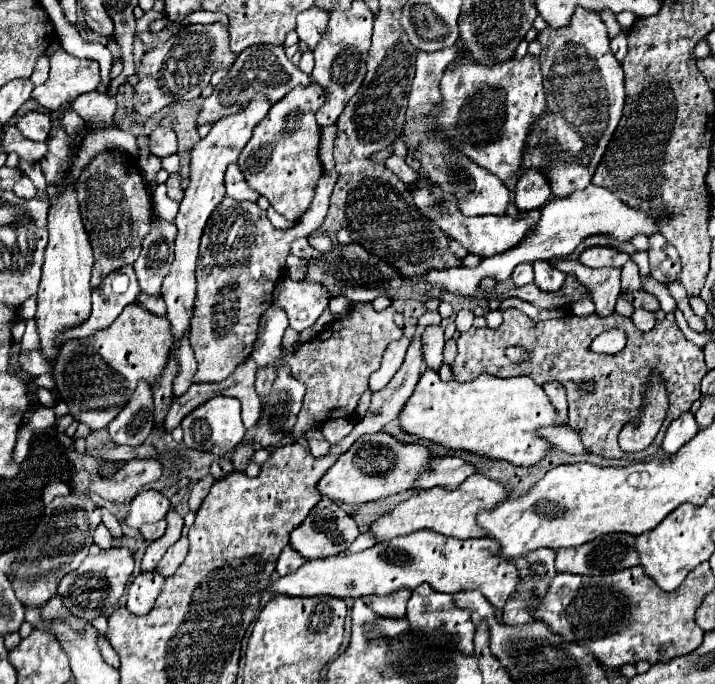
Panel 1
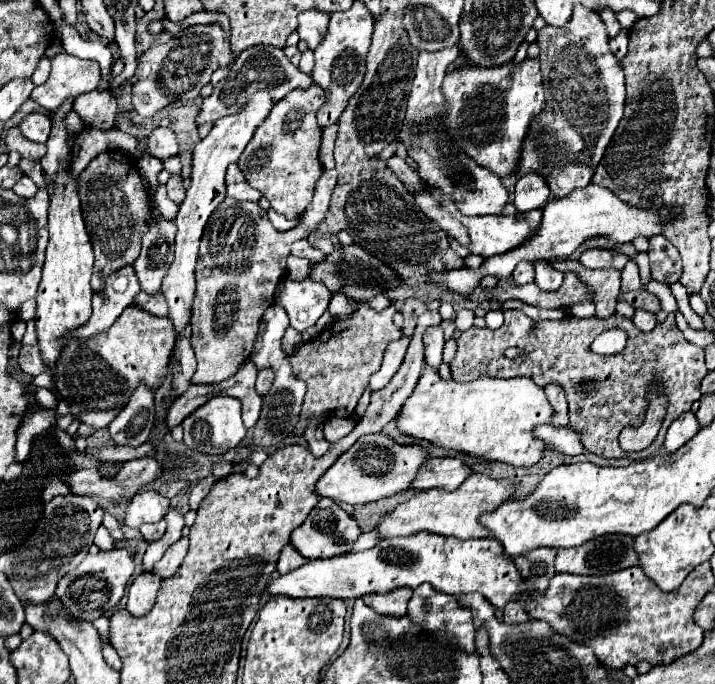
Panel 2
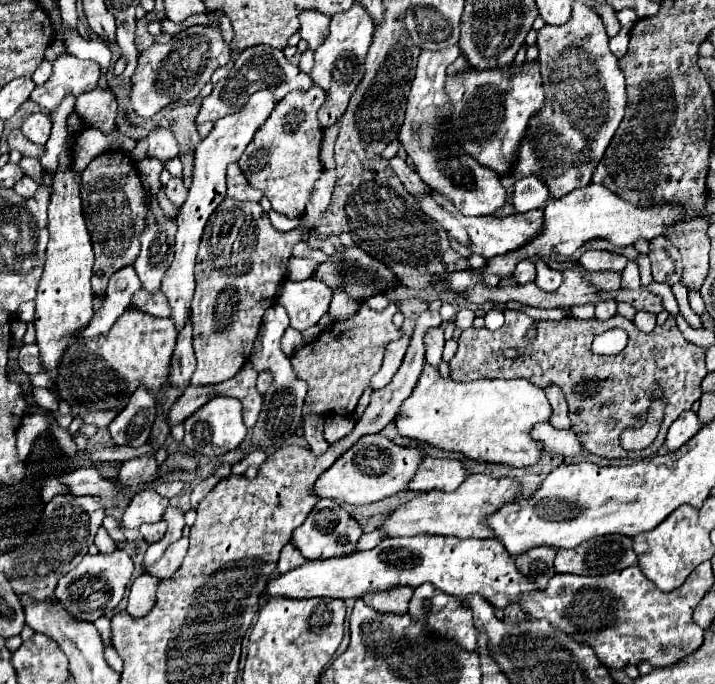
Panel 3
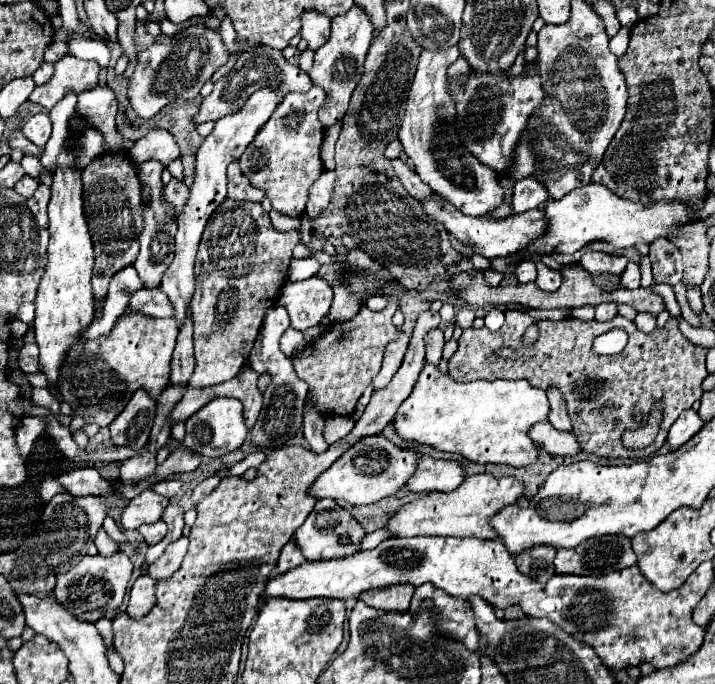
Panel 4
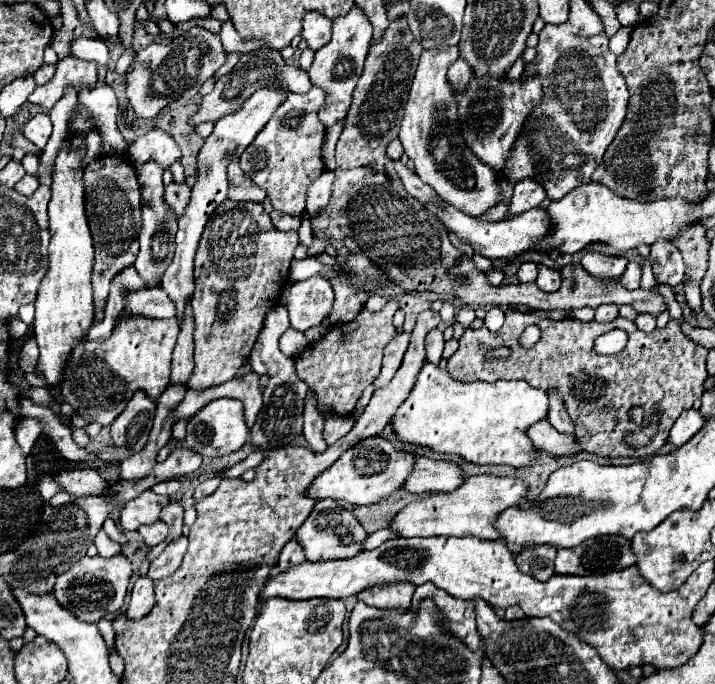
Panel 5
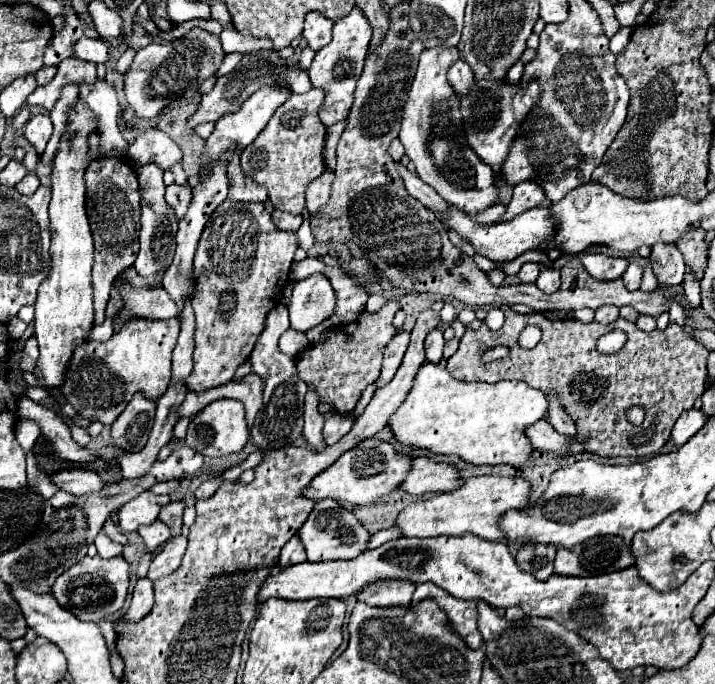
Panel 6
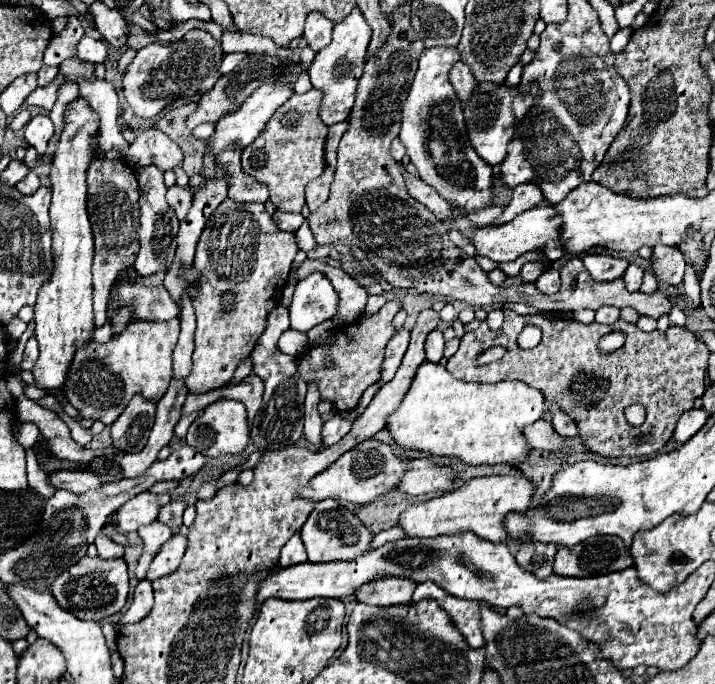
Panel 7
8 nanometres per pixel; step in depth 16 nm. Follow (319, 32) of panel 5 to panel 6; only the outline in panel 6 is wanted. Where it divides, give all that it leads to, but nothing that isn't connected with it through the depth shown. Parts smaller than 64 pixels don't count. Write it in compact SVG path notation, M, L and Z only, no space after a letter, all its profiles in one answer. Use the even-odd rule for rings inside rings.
M308 12L304 18L304 30L302 38L308 42L308 46L316 52L324 44L328 44L332 34L332 20L322 16L320 12Z

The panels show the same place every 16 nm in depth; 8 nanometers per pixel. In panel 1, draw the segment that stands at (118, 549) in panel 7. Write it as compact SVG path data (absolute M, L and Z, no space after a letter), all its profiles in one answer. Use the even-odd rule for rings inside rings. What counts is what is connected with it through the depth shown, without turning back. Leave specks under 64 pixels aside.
M100 524L100 526L96 528L96 532L94 532L94 544L98 544L98 546L104 550L104 548L110 548L110 540L112 540L110 530L108 530L104 524Z

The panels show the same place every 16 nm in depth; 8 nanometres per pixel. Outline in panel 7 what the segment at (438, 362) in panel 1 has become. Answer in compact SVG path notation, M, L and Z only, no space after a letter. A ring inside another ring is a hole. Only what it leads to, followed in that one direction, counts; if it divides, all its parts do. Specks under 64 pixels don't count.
M432 330L432 332L428 334L428 340L426 340L426 360L436 364L436 362L440 362L442 352L444 352L442 332L440 332L440 330Z

